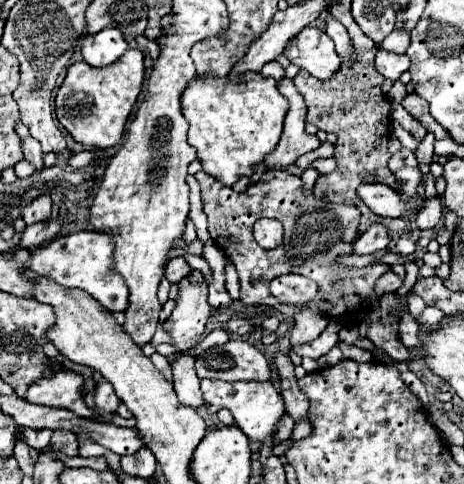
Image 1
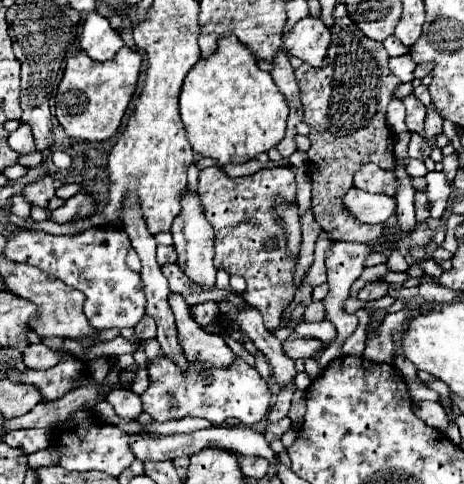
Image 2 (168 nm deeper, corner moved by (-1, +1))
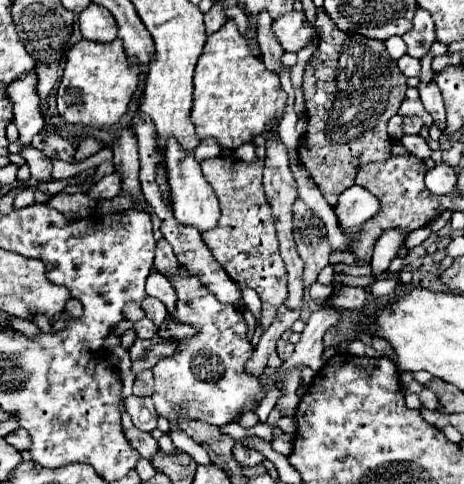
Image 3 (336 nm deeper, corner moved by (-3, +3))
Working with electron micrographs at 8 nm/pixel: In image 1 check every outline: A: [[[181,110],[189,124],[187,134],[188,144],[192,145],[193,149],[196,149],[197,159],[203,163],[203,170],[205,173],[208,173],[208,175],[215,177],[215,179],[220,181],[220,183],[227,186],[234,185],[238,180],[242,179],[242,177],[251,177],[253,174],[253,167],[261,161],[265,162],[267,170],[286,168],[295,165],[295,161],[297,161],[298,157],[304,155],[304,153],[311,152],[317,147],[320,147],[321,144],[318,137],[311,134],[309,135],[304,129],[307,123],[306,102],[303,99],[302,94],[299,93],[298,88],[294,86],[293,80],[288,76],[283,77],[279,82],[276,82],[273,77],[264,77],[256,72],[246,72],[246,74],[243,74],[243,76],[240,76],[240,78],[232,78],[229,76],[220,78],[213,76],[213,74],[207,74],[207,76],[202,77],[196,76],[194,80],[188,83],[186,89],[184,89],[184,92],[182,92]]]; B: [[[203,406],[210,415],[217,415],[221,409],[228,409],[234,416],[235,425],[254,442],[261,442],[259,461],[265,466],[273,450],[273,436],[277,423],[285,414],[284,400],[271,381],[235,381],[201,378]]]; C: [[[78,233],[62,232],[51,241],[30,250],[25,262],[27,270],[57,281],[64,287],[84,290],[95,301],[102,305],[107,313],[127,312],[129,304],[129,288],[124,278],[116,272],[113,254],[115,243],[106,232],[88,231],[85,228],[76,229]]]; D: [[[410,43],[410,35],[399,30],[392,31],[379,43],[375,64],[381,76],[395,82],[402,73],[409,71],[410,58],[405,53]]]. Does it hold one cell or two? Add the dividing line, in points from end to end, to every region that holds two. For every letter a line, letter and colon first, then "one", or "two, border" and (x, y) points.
A: two, border (277, 82), (276, 88), (287, 100), (288, 108), (280, 136), (264, 161)
B: one
C: one
D: two, border (379, 48), (392, 52), (404, 54)

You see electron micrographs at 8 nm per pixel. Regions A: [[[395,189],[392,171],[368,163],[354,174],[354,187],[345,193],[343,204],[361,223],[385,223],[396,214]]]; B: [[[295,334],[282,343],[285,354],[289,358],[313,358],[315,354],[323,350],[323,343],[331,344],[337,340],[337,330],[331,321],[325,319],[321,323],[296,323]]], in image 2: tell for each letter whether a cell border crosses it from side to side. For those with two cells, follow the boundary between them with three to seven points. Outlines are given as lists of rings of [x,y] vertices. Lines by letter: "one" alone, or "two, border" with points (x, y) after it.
A: two, border (353, 187), (371, 193), (384, 193), (393, 197)
B: two, border (294, 335), (314, 337), (324, 342)

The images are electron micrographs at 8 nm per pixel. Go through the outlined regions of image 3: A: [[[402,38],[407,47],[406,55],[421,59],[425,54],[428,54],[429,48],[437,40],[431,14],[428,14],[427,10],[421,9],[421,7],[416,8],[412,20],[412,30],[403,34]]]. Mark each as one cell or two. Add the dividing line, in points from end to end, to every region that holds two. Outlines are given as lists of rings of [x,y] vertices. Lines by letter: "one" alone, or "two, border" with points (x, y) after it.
A: one

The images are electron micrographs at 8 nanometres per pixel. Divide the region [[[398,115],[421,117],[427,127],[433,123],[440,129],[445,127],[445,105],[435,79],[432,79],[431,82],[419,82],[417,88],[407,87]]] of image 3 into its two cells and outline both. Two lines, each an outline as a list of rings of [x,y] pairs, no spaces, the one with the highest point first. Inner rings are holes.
[[[432,79],[431,82],[419,82],[417,90],[419,90],[421,102],[423,103],[425,110],[433,117],[433,121],[437,127],[440,129],[445,127],[445,105],[435,79]]]
[[[407,87],[405,99],[401,101],[398,115],[402,117],[421,117],[424,125],[427,127],[430,127],[431,124],[434,123],[433,117],[425,110],[421,102],[421,97],[417,88]]]

